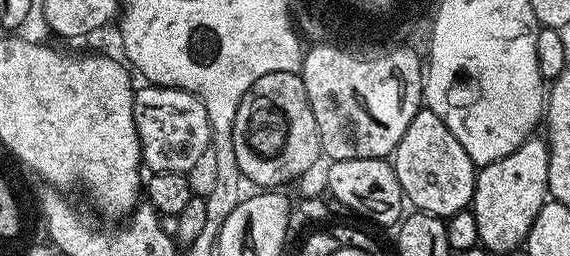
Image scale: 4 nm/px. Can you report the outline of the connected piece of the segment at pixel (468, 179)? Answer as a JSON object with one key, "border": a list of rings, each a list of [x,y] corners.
{"border":[[[419,108],[412,122],[408,122],[404,138],[400,138],[394,147],[392,163],[396,178],[400,178],[403,197],[409,203],[411,200],[417,211],[445,218],[471,207],[475,164],[460,142],[456,142],[456,134],[452,134],[452,130],[448,130],[448,126],[444,126],[444,122],[436,118],[430,108]]]}

